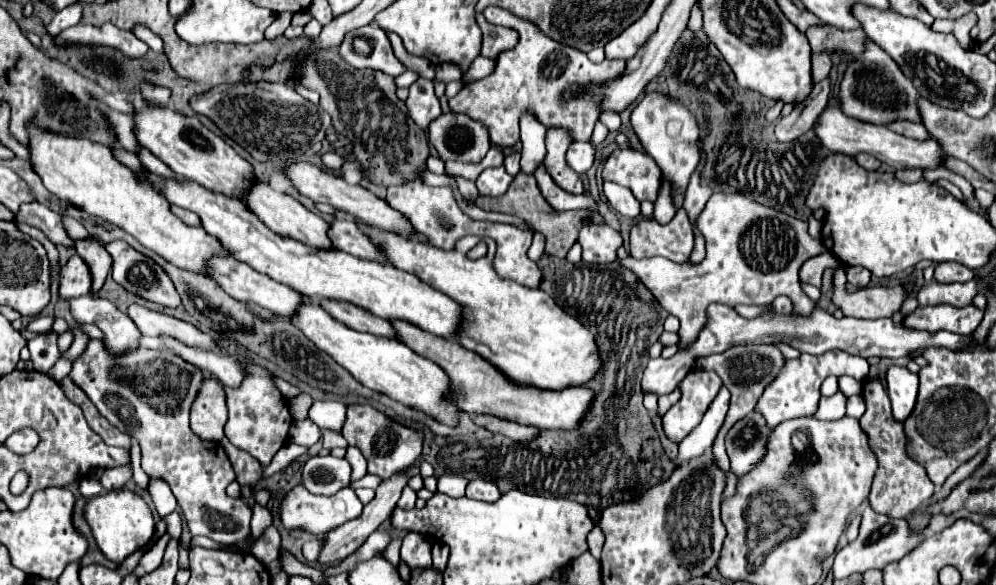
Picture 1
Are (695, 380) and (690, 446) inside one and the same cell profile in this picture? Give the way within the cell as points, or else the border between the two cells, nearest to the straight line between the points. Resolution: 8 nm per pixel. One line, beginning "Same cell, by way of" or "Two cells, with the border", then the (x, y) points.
Two cells, with the border (680, 443), (701, 422), (709, 404), (715, 399), (723, 385)

